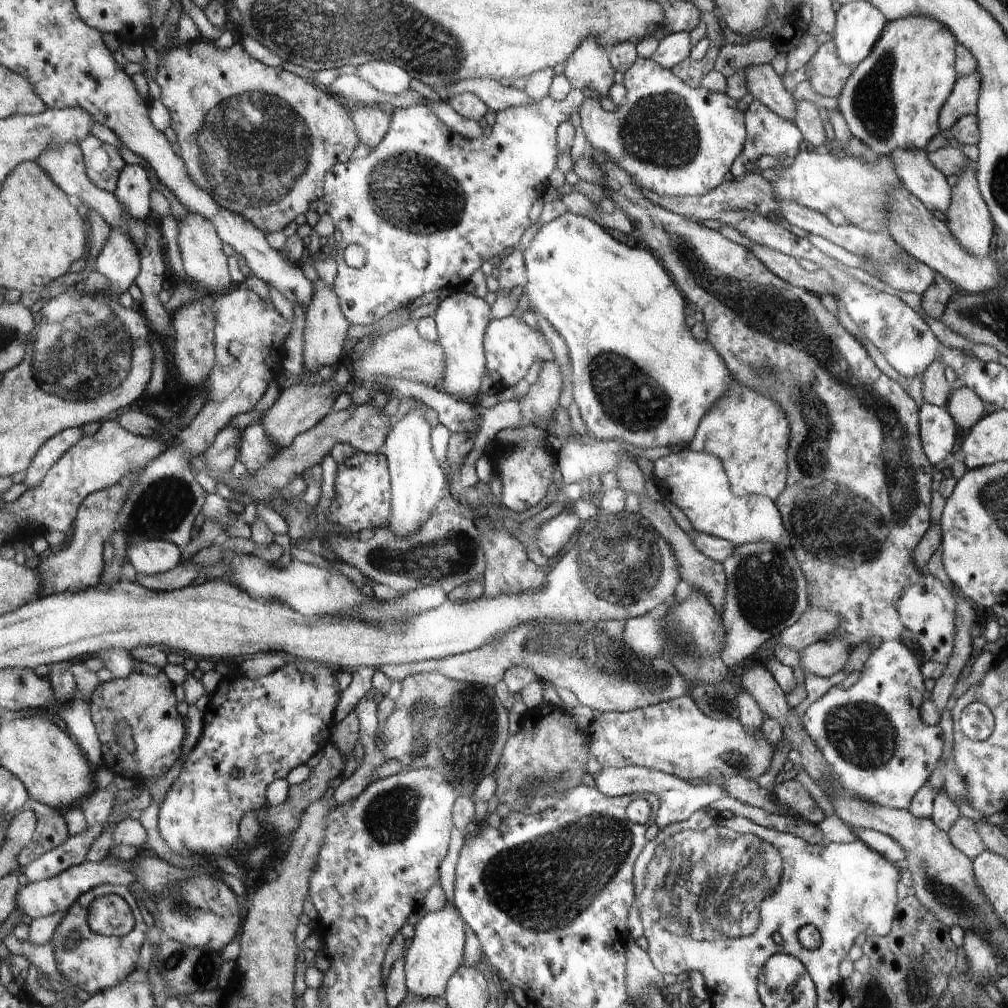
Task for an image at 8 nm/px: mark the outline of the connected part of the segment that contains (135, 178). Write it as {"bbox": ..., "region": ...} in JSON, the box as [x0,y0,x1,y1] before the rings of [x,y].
{"bbox":[116,164,154,222],"region":[[[127,164],[122,171],[116,196],[132,218],[148,222],[153,213],[150,204],[150,194],[154,191],[152,188],[154,184],[145,166]]]}

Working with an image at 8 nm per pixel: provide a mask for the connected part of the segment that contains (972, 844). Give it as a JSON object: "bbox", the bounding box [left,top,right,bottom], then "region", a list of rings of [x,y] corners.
{"bbox":[948,817,986,860],"region":[[[958,817],[948,833],[951,843],[971,860],[986,850],[980,834],[976,832],[976,821],[968,817]]]}

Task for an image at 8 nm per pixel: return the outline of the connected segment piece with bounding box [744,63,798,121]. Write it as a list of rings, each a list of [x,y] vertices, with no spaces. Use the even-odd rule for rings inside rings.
[[[768,63],[763,65],[750,65],[745,68],[747,92],[753,98],[769,107],[774,114],[789,121],[794,121],[798,101],[788,92],[782,78],[774,67]]]

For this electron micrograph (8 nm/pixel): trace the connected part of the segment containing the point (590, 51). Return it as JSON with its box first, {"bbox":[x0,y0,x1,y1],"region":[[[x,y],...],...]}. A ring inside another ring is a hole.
{"bbox":[563,36,616,95],"region":[[[592,36],[584,38],[578,44],[578,48],[570,54],[570,58],[567,58],[564,62],[563,73],[568,78],[572,89],[580,89],[582,91],[584,88],[591,88],[594,92],[607,95],[608,89],[613,87],[614,74],[616,74],[612,65],[608,64],[608,58],[609,56],[606,56],[606,52],[598,46],[598,36],[596,38],[592,38]]]}

